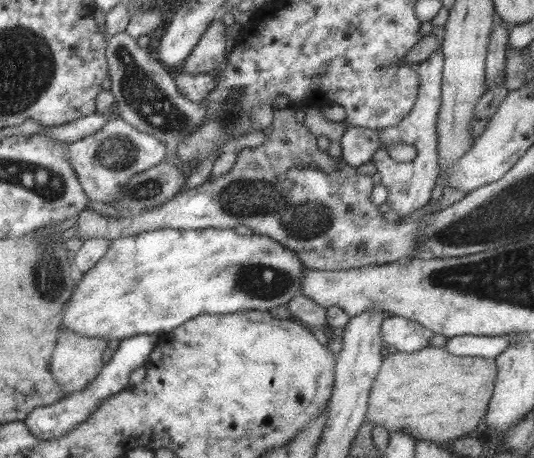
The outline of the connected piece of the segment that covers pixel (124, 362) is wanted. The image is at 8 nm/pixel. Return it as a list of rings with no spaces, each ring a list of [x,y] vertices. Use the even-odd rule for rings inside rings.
[[[140,334],[120,339],[117,348],[112,352],[110,360],[101,367],[99,374],[86,385],[85,389],[65,396],[54,404],[33,408],[27,414],[27,418],[22,421],[26,429],[33,434],[33,437],[41,440],[57,438],[67,434],[69,430],[73,430],[73,426],[77,426],[93,410],[97,410],[101,400],[113,397],[113,394],[124,392],[125,386],[129,384],[129,373],[136,366],[144,366],[144,362],[149,358],[149,353],[156,345],[158,337],[159,335],[156,334]]]

